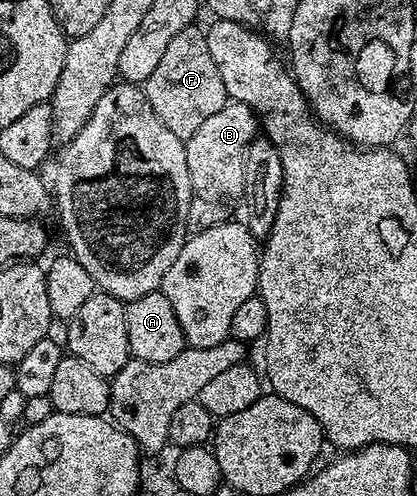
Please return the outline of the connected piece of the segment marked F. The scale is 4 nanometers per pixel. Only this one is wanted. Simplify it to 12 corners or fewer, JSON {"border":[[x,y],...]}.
{"border":[[172,34],[140,92],[190,137],[228,100],[206,34]]}

